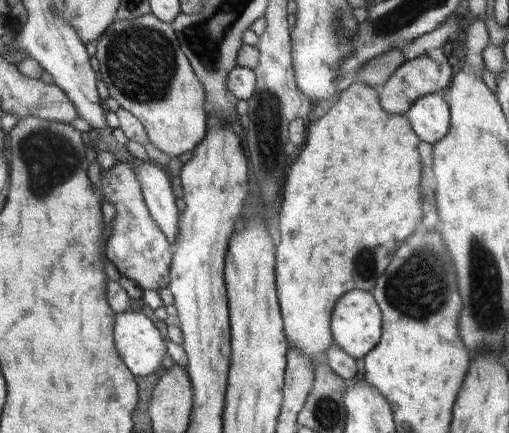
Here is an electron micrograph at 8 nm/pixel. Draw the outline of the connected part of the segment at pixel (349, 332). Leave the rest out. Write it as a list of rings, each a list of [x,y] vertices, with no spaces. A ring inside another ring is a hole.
[[[353,289],[345,292],[335,304],[331,314],[331,338],[343,352],[346,352],[351,358],[359,360],[359,358],[365,358],[381,342],[382,323],[381,306],[375,300],[373,293]]]

